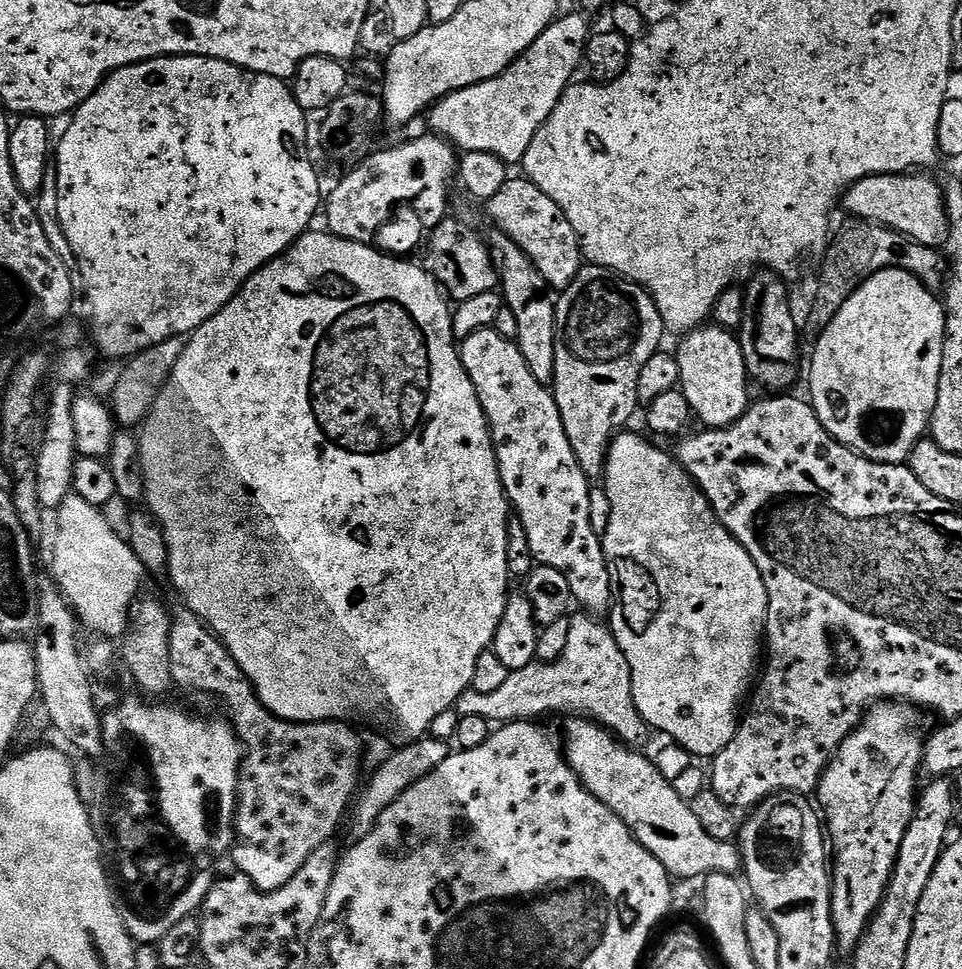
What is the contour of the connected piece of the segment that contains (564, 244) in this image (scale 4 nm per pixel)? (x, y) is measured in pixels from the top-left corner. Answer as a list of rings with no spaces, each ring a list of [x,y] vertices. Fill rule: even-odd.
[[[508,179],[502,186],[502,190],[498,194],[494,194],[492,200],[487,201],[486,208],[492,215],[493,222],[496,223],[493,225],[499,231],[506,233],[529,256],[532,265],[539,270],[542,278],[548,283],[549,289],[563,290],[580,273],[582,267],[580,240],[574,234],[574,226],[570,226],[566,214],[562,214],[560,207],[549,196],[542,194],[542,190],[538,190],[538,186],[534,186],[531,180],[519,179]]]

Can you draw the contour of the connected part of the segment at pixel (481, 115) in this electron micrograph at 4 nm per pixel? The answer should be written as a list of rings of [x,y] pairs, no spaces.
[[[575,11],[553,20],[502,74],[436,101],[426,116],[432,127],[429,129],[461,153],[494,154],[503,164],[519,165],[530,150],[534,134],[554,114],[554,106],[558,106],[562,94],[577,79],[576,71],[585,63],[589,17]]]

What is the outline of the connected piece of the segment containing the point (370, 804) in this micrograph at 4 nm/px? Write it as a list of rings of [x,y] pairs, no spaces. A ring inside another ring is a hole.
[[[425,738],[415,740],[412,744],[397,747],[395,751],[396,753],[394,753],[393,756],[386,757],[385,760],[377,766],[376,773],[368,780],[368,785],[366,785],[366,780],[358,799],[355,801],[354,807],[351,809],[351,839],[353,841],[362,840],[366,834],[370,834],[370,830],[376,825],[382,813],[388,809],[403,792],[410,790],[410,786],[414,786],[414,782],[418,782],[422,778],[429,776],[434,770],[438,770],[438,766],[442,766],[442,762],[446,762],[446,758],[450,755],[450,744],[447,740]]]

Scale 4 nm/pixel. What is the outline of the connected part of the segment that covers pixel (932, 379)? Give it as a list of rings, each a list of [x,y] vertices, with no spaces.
[[[902,267],[883,268],[873,276],[858,285],[850,294],[850,298],[834,314],[834,322],[826,326],[826,330],[821,336],[815,337],[816,349],[812,352],[812,396],[810,403],[816,416],[826,426],[826,430],[838,442],[842,442],[847,448],[854,449],[859,456],[865,456],[868,460],[882,462],[883,464],[904,464],[908,455],[914,450],[918,441],[925,439],[929,431],[934,406],[938,402],[938,382],[940,381],[940,371],[942,370],[942,354],[944,353],[944,322],[946,319],[946,308],[943,303],[936,301],[937,293],[933,289],[926,287],[919,278],[912,272],[906,271]]]

